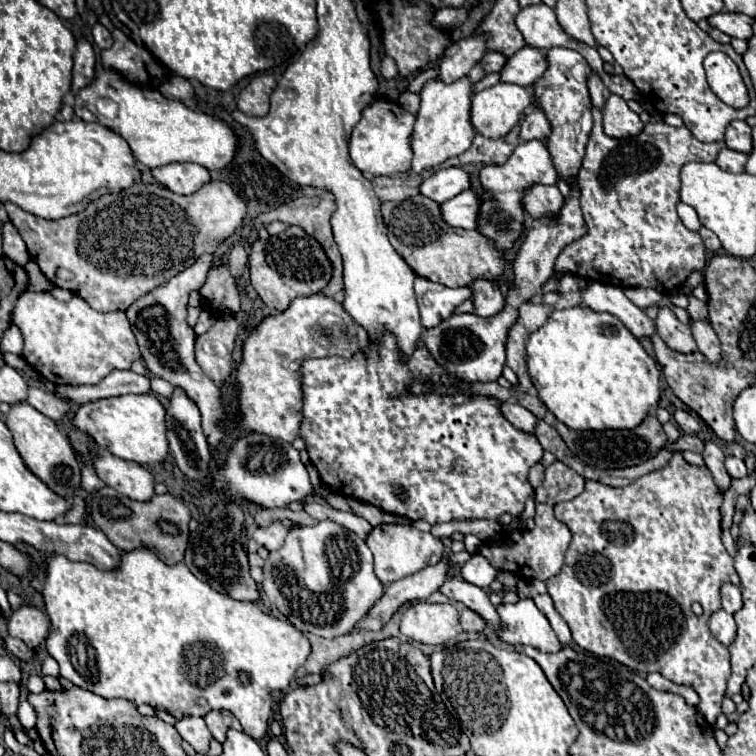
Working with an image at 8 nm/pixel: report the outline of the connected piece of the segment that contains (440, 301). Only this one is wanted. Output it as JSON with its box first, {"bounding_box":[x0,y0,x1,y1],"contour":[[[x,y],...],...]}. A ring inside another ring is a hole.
{"bounding_box":[415,277,471,329],"contour":[[[415,277],[415,297],[421,313],[421,325],[425,329],[439,325],[443,319],[451,317],[453,311],[471,297],[469,287],[445,287],[423,277]]]}

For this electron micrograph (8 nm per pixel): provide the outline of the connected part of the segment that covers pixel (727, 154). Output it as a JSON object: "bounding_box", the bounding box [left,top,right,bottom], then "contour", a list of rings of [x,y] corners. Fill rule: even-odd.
{"bounding_box":[717,149,747,173],"contour":[[[721,149],[721,153],[717,155],[717,165],[729,173],[741,173],[743,167],[745,167],[745,161],[747,161],[747,153],[739,153],[739,151],[733,151],[733,149]]]}

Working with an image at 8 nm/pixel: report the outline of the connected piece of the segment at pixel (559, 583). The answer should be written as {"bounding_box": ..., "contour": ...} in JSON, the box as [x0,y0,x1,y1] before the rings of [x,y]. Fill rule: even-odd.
{"bounding_box":[547,453,739,723],"contour":[[[673,453],[673,459],[671,459],[671,463],[667,467],[663,467],[663,469],[659,469],[655,473],[643,475],[637,481],[629,483],[627,487],[609,487],[609,485],[599,483],[599,481],[585,481],[585,491],[579,497],[571,499],[571,501],[565,501],[565,503],[559,503],[555,507],[555,517],[569,527],[573,539],[571,539],[571,545],[569,545],[567,555],[565,555],[565,565],[561,567],[561,571],[555,577],[547,579],[547,593],[551,595],[551,599],[553,599],[555,609],[559,611],[559,615],[569,625],[569,629],[573,633],[573,641],[581,649],[585,649],[589,653],[595,653],[595,655],[601,655],[601,657],[615,659],[615,661],[619,661],[619,663],[623,663],[629,669],[639,671],[639,673],[659,671],[663,677],[671,679],[673,683],[693,687],[699,693],[699,697],[701,697],[697,709],[705,715],[705,719],[709,723],[713,723],[717,719],[717,715],[721,713],[721,699],[723,699],[725,689],[727,689],[731,665],[729,665],[729,651],[727,651],[727,647],[721,645],[713,637],[713,633],[707,627],[707,621],[709,621],[709,615],[713,611],[721,609],[721,599],[719,599],[719,587],[721,587],[721,583],[731,581],[731,583],[739,585],[739,575],[737,575],[737,571],[733,567],[733,557],[725,551],[725,547],[721,543],[721,525],[719,525],[721,515],[719,515],[719,505],[721,505],[721,491],[717,489],[711,471],[707,467],[691,467],[683,459],[681,453]],[[693,603],[699,603],[703,607],[703,615],[701,617],[697,617],[691,611],[691,605]]]}

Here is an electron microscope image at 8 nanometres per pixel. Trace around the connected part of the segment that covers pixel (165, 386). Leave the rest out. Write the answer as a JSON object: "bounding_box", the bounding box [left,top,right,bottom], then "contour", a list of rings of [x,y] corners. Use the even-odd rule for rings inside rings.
{"bounding_box":[151,375,173,397],"contour":[[[151,375],[151,391],[157,393],[157,395],[163,395],[163,397],[171,397],[173,385],[169,385],[169,383],[167,383],[165,379],[161,379],[161,377]]]}

